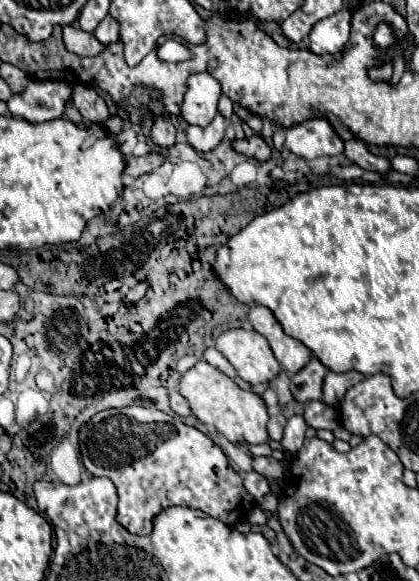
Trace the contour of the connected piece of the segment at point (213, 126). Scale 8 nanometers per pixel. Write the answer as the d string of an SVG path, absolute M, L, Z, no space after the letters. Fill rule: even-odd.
M216 114L216 118L204 128L202 126L188 126L186 128L186 142L198 152L210 152L222 142L224 130L226 130L226 118L222 114Z

